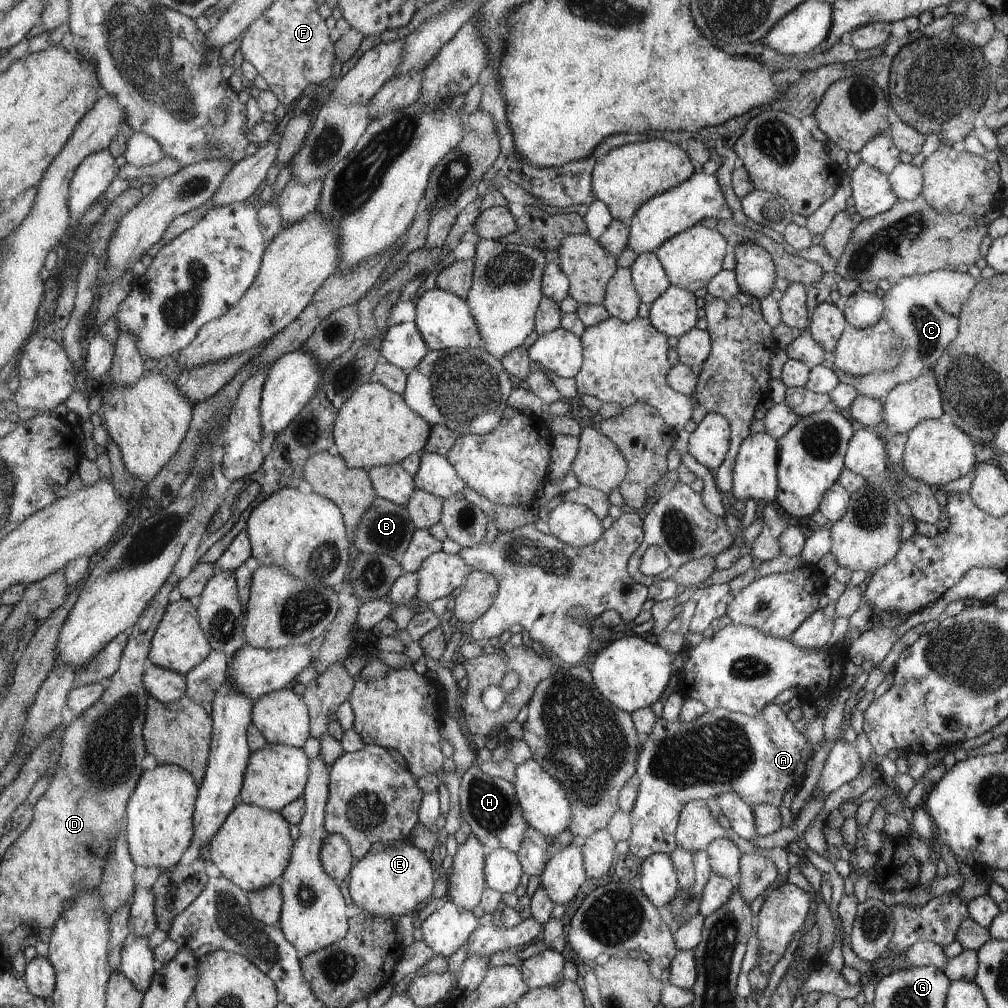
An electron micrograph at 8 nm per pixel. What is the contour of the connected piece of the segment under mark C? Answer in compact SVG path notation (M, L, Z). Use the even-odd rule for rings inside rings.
M942 269L925 275L914 275L902 279L890 290L881 293L884 303L883 318L891 323L892 328L901 336L901 359L898 366L890 373L872 373L864 376L847 375L831 362L829 357L824 364L838 375L842 383L853 386L860 395L884 399L894 387L920 378L932 370L946 346L959 333L959 312L964 301L978 281L968 273Z

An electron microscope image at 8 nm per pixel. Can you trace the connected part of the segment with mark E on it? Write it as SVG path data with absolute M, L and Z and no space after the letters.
M411 841L387 843L384 844L383 848L377 853L368 852L368 854L356 864L356 868L352 868L350 880L348 880L348 888L353 903L358 906L358 908L362 908L362 910L375 917L396 919L414 913L414 910L418 910L416 906L422 904L422 902L432 894L432 888L434 888L434 868L432 868L430 860L428 860Z

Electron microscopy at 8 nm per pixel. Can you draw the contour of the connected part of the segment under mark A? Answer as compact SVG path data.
M773 702L767 704L762 714L753 717L741 712L729 711L728 709L722 707L712 709L711 711L707 710L704 714L702 714L702 716L696 718L696 720L687 723L681 721L679 718L675 721L669 721L660 717L654 723L652 732L642 741L639 750L638 765L635 771L636 776L639 778L639 789L634 806L630 812L633 822L632 834L627 840L630 852L632 852L634 856L638 856L640 860L644 860L650 855L654 855L656 853L669 855L672 851L674 851L678 847L678 842L675 840L675 832L678 830L679 816L682 814L685 804L688 804L693 800L704 799L706 801L706 799L710 798L711 795L720 796L724 793L735 792L738 793L752 807L759 804L771 804L779 807L782 802L782 797L786 794L786 792L794 787L798 790L802 786L802 780L804 780L805 777L806 761L814 755L818 749L819 744L811 745L808 740L806 740L806 737L800 733L796 727L794 727L793 721L786 713L786 708L776 705Z

